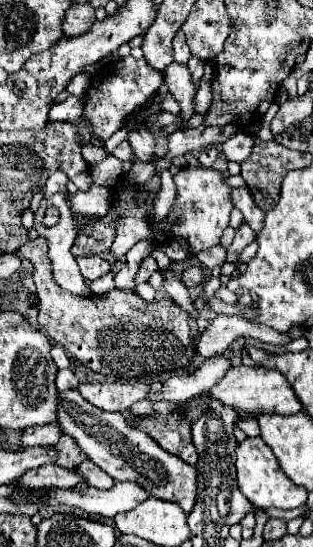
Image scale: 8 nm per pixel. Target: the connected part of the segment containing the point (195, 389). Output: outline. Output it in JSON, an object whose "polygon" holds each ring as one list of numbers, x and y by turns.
{"polygon":[[216,355,210,357,202,363,198,371,192,375,174,375,166,381,154,383,152,385,152,401,176,401,176,403,186,403,194,397,200,397,208,393,228,371,232,369,232,361,226,355]]}

